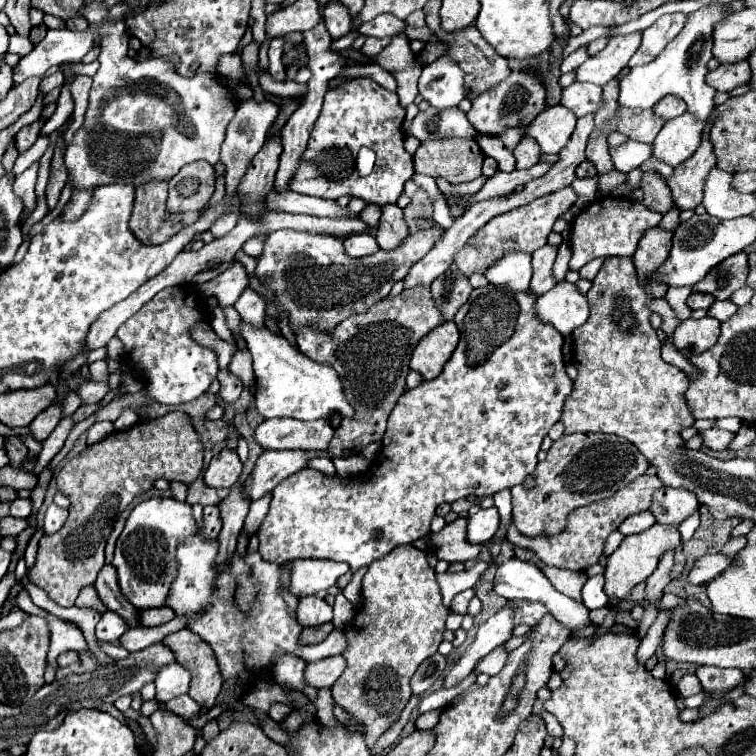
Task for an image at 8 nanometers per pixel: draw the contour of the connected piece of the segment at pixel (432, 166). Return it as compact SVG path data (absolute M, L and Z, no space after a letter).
M474 139L424 141L414 153L416 173L442 177L448 183L464 183L482 175L484 153Z

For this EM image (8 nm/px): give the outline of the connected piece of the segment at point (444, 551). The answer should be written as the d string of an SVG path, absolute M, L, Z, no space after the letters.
M458 517L456 521L448 523L440 533L430 533L428 547L436 547L438 559L444 559L448 563L456 561L472 561L478 559L484 545L472 545L466 537L468 533L468 521L466 517Z

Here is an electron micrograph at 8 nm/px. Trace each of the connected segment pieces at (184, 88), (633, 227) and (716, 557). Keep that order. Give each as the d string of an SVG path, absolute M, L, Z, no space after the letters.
M124 24L104 27L104 37L100 43L102 53L98 57L100 69L94 75L84 123L74 133L74 139L64 153L64 165L72 179L72 189L94 189L120 181L138 189L150 181L168 181L184 165L198 159L204 159L215 166L219 161L228 121L232 121L236 115L238 103L228 101L228 93L224 93L224 81L216 73L200 73L198 65L192 65L194 75L184 77L178 75L176 65L164 57L140 61L130 57L127 53L129 36Z
M602 195L596 201L592 201L588 207L582 209L582 213L572 223L572 237L570 237L570 269L578 271L582 265L596 257L632 257L638 249L638 243L642 235L656 227L662 219L660 213L650 211L644 203L624 197L612 197Z
M714 553L714 555L704 555L700 559L694 561L690 573L688 573L688 581L692 585L702 585L702 583L710 583L712 579L716 579L726 567L730 567L732 559L728 559L722 553Z

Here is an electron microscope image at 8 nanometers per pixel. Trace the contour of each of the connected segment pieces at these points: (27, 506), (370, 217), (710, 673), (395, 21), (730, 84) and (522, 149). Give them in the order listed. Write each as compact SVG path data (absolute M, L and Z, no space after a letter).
M16 499L10 503L10 515L12 517L28 517L30 511L32 511L30 499Z
M366 205L362 211L360 211L360 219L370 225L370 227L376 227L378 225L378 219L380 219L380 207L376 205Z
M702 665L696 669L696 677L700 679L704 689L728 689L732 685L738 685L742 679L740 669L720 669Z
M382 13L380 17L364 23L360 27L360 33L366 37L392 37L396 33L402 33L406 27L404 21L400 21L398 17L392 17L390 13Z
M740 61L736 65L720 65L706 75L706 81L716 91L732 91L734 87L746 85L750 81L750 65L748 61Z
M524 137L518 147L514 149L514 157L516 157L516 167L518 169L526 169L538 163L540 159L540 145L536 139L532 137Z

